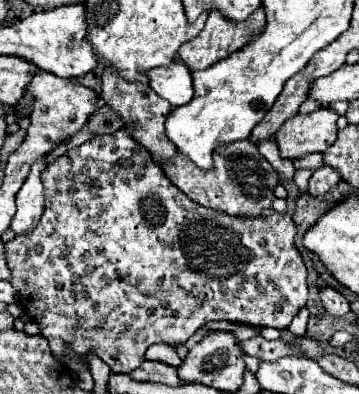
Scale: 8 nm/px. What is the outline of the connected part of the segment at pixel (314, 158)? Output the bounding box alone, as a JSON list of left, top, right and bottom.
[293,152,323,170]

